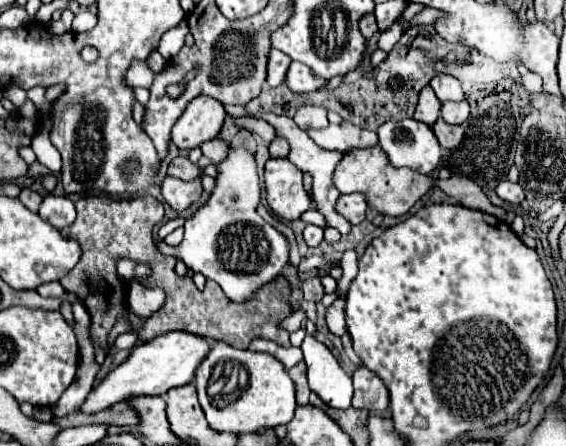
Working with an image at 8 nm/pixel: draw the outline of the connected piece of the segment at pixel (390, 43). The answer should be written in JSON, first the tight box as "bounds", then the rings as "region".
{"bounds":[379,22,401,52],"region":[[[395,22],[389,30],[381,32],[379,48],[381,48],[381,50],[385,50],[385,52],[389,52],[389,50],[397,44],[397,40],[399,40],[399,38],[401,38],[401,24],[399,24],[399,22]]]}

